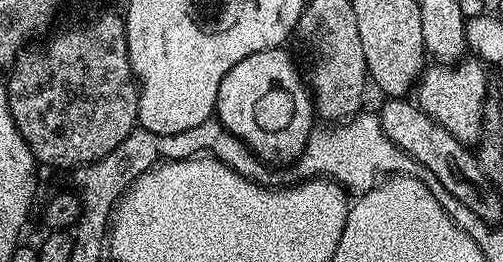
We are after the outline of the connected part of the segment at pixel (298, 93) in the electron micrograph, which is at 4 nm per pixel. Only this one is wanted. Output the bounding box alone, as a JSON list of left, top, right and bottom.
[216,47,315,166]

